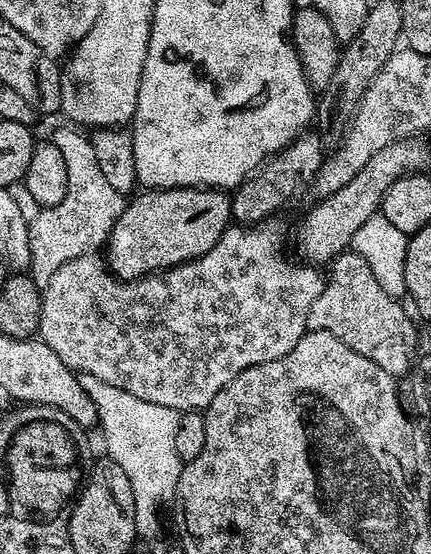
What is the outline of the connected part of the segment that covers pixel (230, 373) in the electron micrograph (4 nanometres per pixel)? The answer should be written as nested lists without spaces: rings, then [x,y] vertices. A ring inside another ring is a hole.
[[[268,219],[246,227],[238,223],[232,224],[221,235],[221,239],[217,239],[217,243],[213,243],[213,247],[205,251],[205,255],[135,280],[119,280],[108,269],[106,260],[95,251],[70,259],[64,266],[57,268],[47,285],[41,289],[37,337],[48,344],[61,357],[62,363],[67,364],[76,374],[88,373],[105,383],[113,383],[113,387],[121,387],[121,391],[129,391],[129,395],[137,395],[137,399],[145,399],[149,403],[161,403],[161,407],[169,407],[176,411],[206,410],[207,405],[213,403],[213,395],[217,395],[221,387],[237,379],[241,371],[254,365],[269,363],[293,351],[293,347],[297,347],[297,339],[301,339],[308,330],[309,307],[313,307],[313,299],[317,299],[317,295],[323,290],[325,277],[310,263],[300,263],[295,259],[286,261],[283,258],[283,229],[277,222],[278,220]]]

